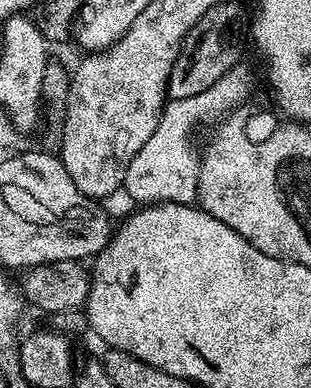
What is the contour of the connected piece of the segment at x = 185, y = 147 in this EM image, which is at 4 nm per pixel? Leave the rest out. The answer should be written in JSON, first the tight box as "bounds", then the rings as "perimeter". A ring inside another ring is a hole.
{"bounds":[123,61,252,205],"perimeter":[[[241,61],[222,73],[222,77],[218,77],[218,81],[214,81],[214,85],[210,85],[210,89],[203,93],[197,93],[194,97],[168,99],[153,136],[142,145],[127,167],[123,186],[125,192],[128,191],[142,205],[164,202],[193,204],[199,196],[197,181],[200,179],[201,154],[192,145],[192,130],[196,123],[211,124],[236,108],[245,106],[251,91],[252,67],[247,61]]]}

